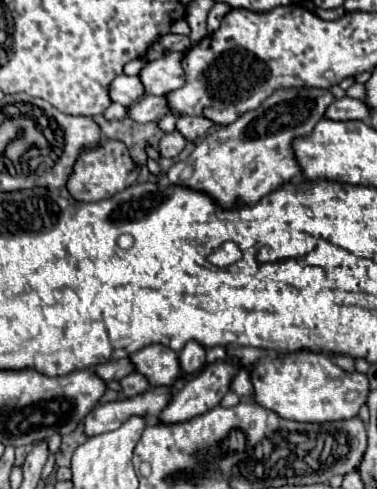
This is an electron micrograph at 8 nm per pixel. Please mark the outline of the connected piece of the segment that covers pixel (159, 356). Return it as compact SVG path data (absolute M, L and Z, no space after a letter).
M151 344L129 356L135 370L141 372L151 386L171 386L181 376L179 354L163 344Z

